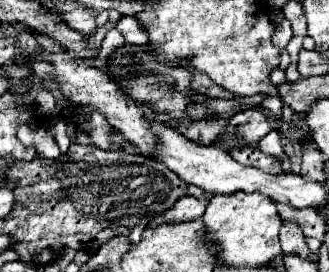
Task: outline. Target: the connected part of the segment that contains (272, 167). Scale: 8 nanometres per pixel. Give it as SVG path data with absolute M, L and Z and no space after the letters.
M254 150L254 152L256 152L256 160L254 160L254 164L252 164L252 166L260 168L260 170L264 170L264 172L268 172L268 174L282 172L282 170L280 170L280 160L278 160L278 158L268 156L268 154L260 152L260 150Z

